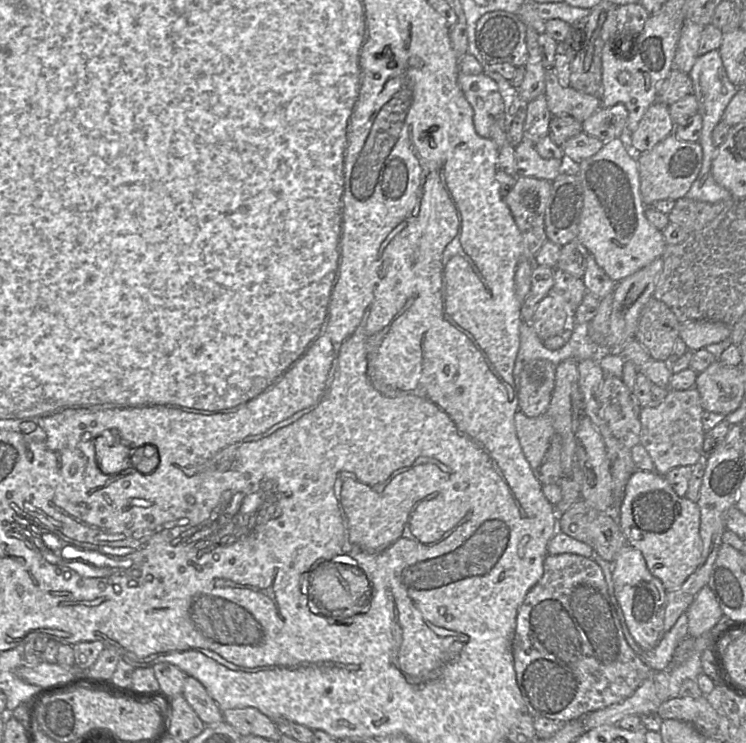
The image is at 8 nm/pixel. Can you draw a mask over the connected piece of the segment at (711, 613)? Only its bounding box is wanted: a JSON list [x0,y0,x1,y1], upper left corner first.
[686,585,723,638]

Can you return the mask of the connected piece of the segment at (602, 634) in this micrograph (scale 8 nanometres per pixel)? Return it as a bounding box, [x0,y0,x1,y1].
[513,553,652,724]

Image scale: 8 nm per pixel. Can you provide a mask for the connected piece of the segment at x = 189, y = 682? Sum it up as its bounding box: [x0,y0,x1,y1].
[181,676,224,725]

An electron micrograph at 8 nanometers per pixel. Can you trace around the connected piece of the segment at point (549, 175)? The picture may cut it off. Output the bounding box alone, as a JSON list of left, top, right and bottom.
[512,140,564,182]

